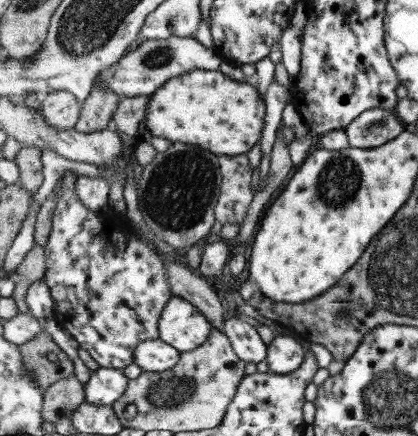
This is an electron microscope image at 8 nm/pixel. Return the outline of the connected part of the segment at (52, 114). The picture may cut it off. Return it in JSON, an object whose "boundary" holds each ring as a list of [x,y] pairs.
{"boundary":[[[59,90],[42,97],[41,110],[48,124],[60,130],[74,129],[81,120],[82,104],[67,90]]]}

